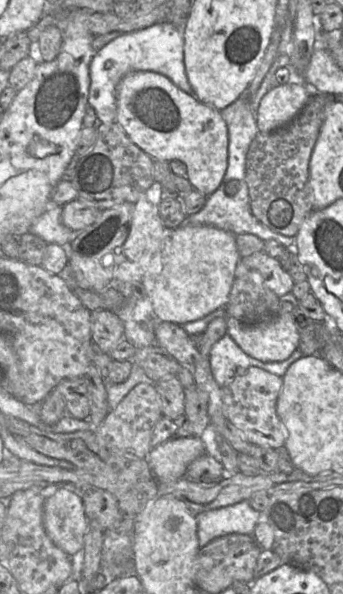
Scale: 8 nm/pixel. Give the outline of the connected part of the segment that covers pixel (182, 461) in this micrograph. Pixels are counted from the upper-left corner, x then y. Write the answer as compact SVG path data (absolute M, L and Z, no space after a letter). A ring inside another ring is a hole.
M172 437L152 447L147 462L159 484L172 483L184 478L189 464L204 454L205 447L200 437Z

